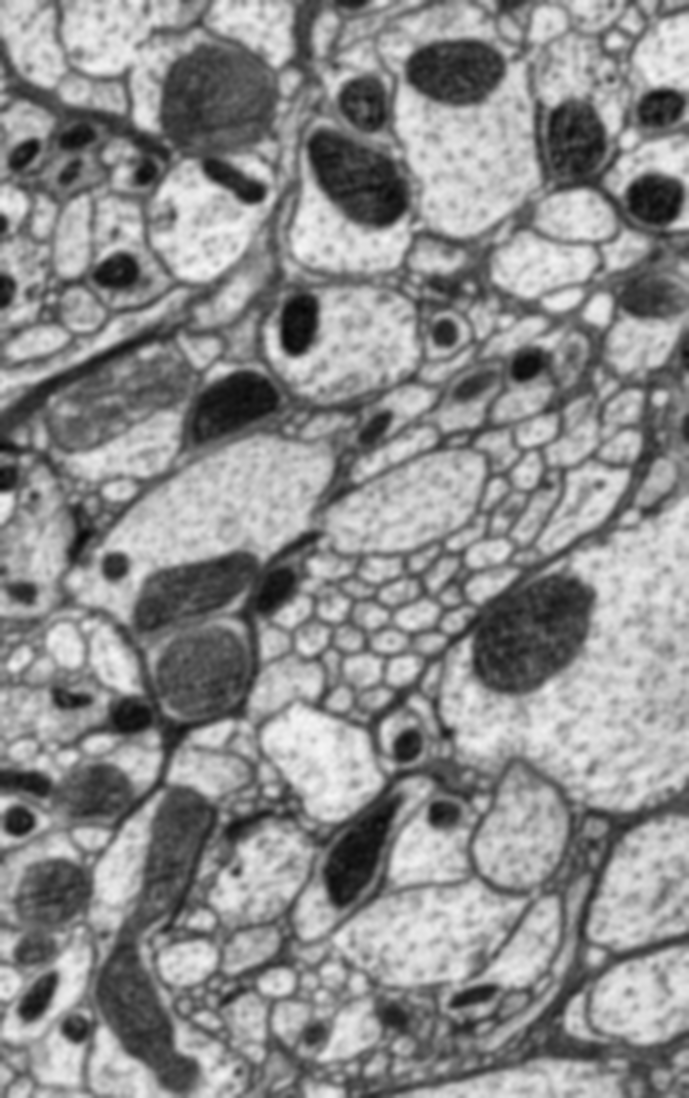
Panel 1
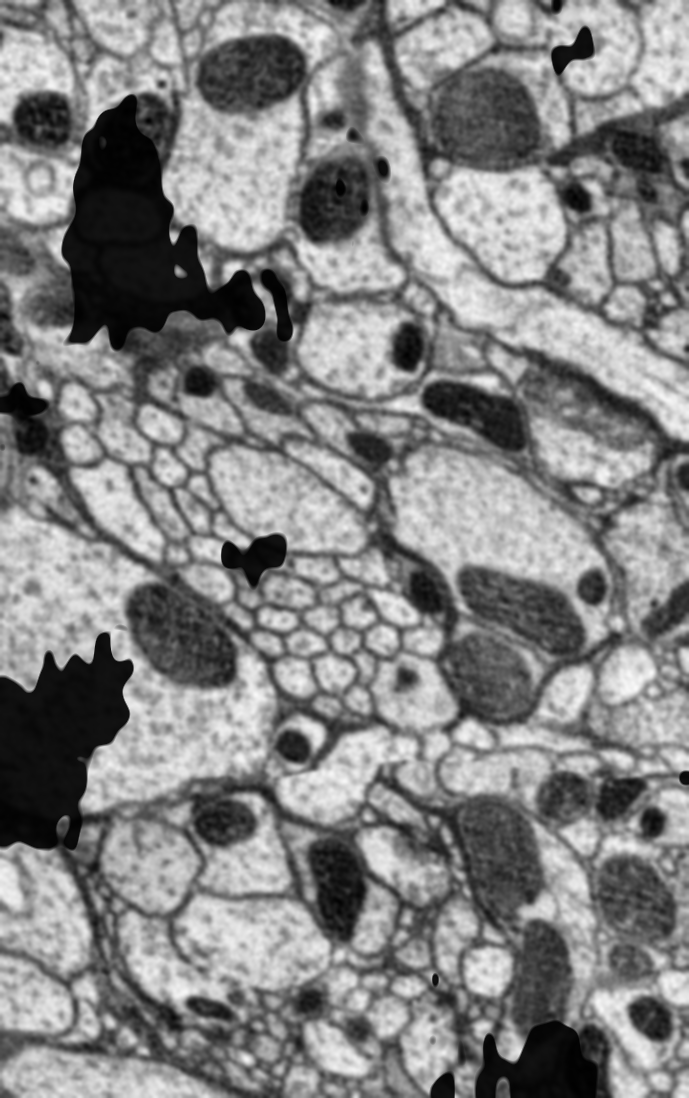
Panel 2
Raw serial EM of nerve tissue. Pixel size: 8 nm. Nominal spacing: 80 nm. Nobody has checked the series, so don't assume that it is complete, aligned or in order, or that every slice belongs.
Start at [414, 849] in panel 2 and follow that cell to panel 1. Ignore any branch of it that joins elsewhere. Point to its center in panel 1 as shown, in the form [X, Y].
[272, 860]

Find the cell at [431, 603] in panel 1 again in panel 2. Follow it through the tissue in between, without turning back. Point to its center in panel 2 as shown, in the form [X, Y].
[279, 621]

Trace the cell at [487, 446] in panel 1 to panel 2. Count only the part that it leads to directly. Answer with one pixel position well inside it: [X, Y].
[191, 452]

